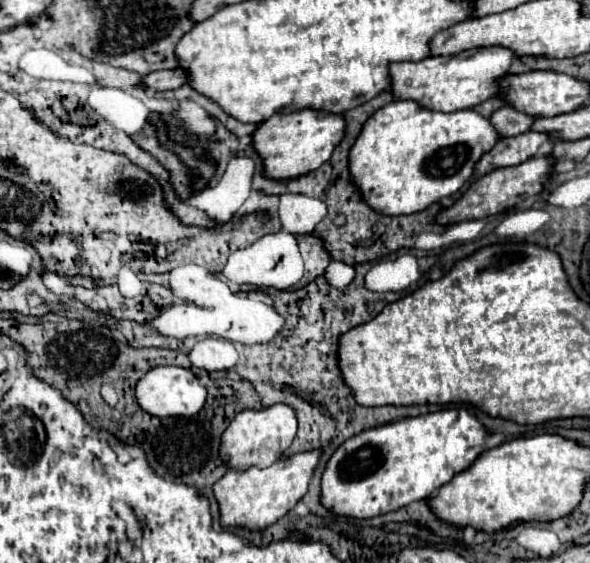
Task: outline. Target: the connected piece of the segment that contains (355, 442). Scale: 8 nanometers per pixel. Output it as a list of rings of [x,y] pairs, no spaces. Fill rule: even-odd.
[[[447,408],[431,414],[403,418],[379,428],[361,432],[349,438],[339,450],[329,458],[323,480],[321,480],[321,502],[335,514],[351,518],[373,518],[385,512],[399,510],[415,500],[431,498],[435,492],[453,480],[455,474],[467,470],[485,450],[483,444],[491,432],[477,420],[477,416],[467,408]]]

